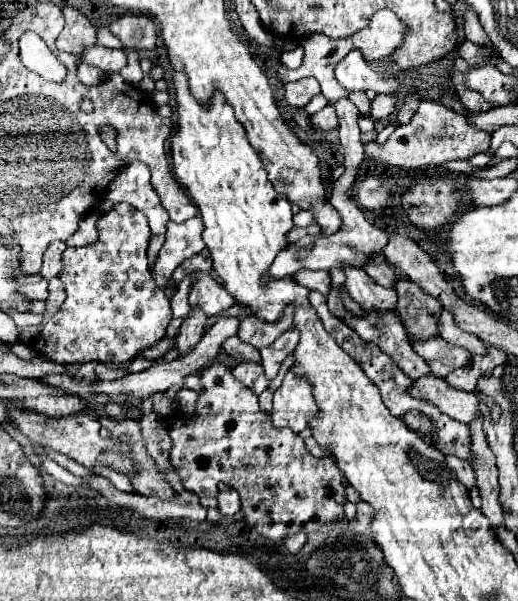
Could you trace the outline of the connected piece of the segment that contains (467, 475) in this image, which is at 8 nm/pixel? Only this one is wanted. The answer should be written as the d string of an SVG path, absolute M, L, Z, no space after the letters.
M454 455L446 456L446 464L456 473L458 480L471 490L477 486L474 471L468 461Z

